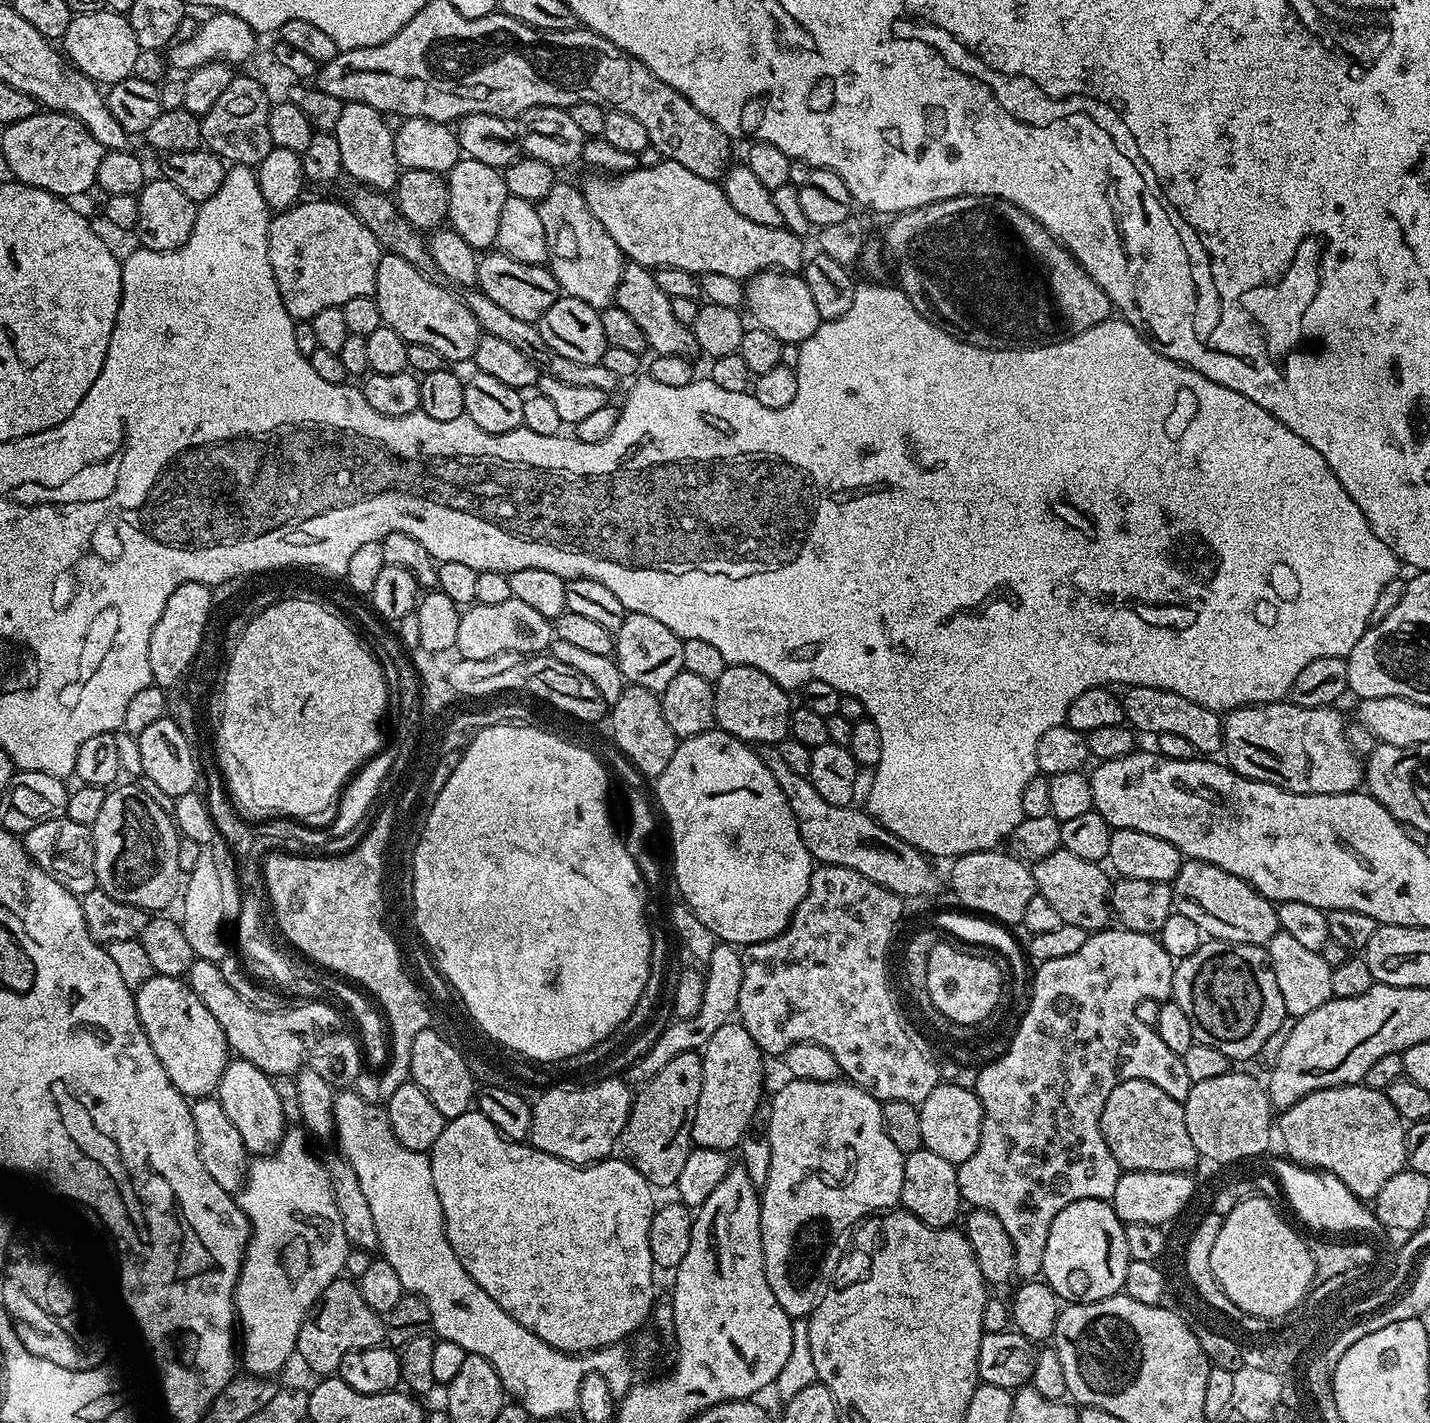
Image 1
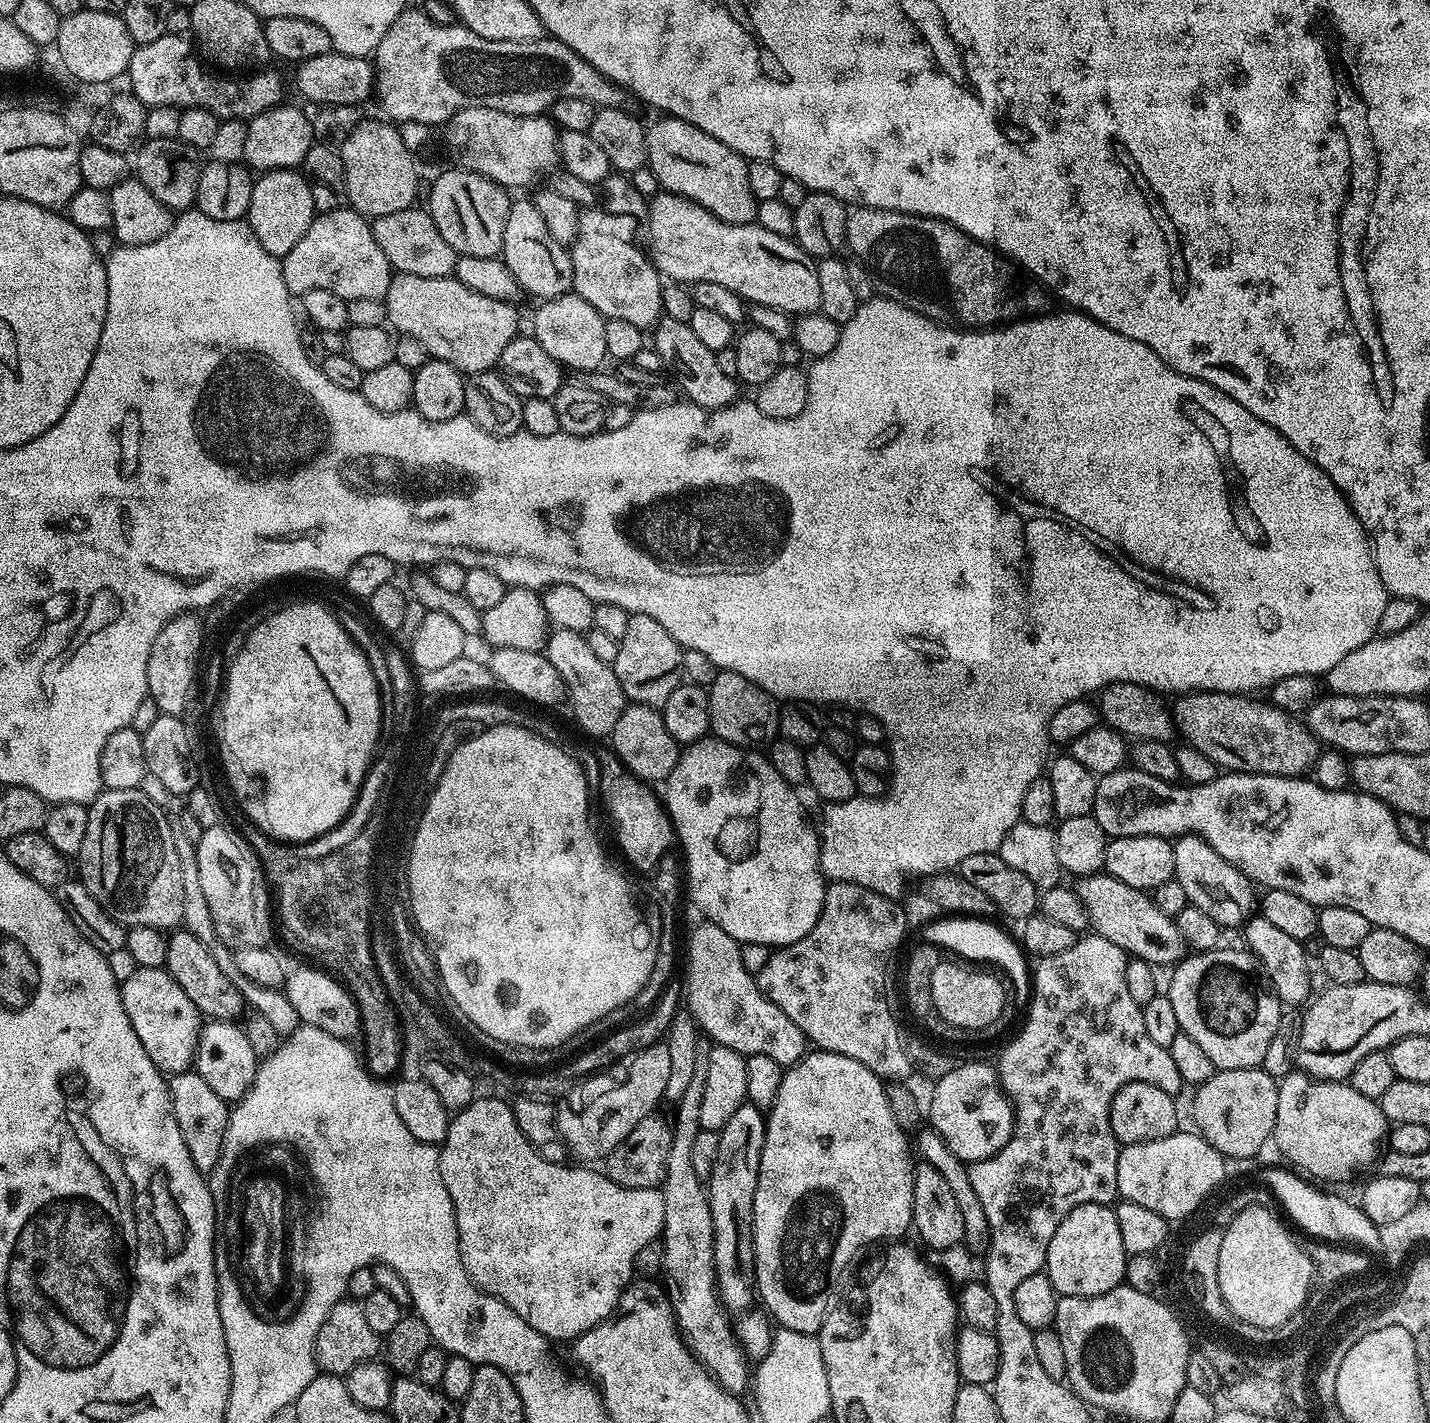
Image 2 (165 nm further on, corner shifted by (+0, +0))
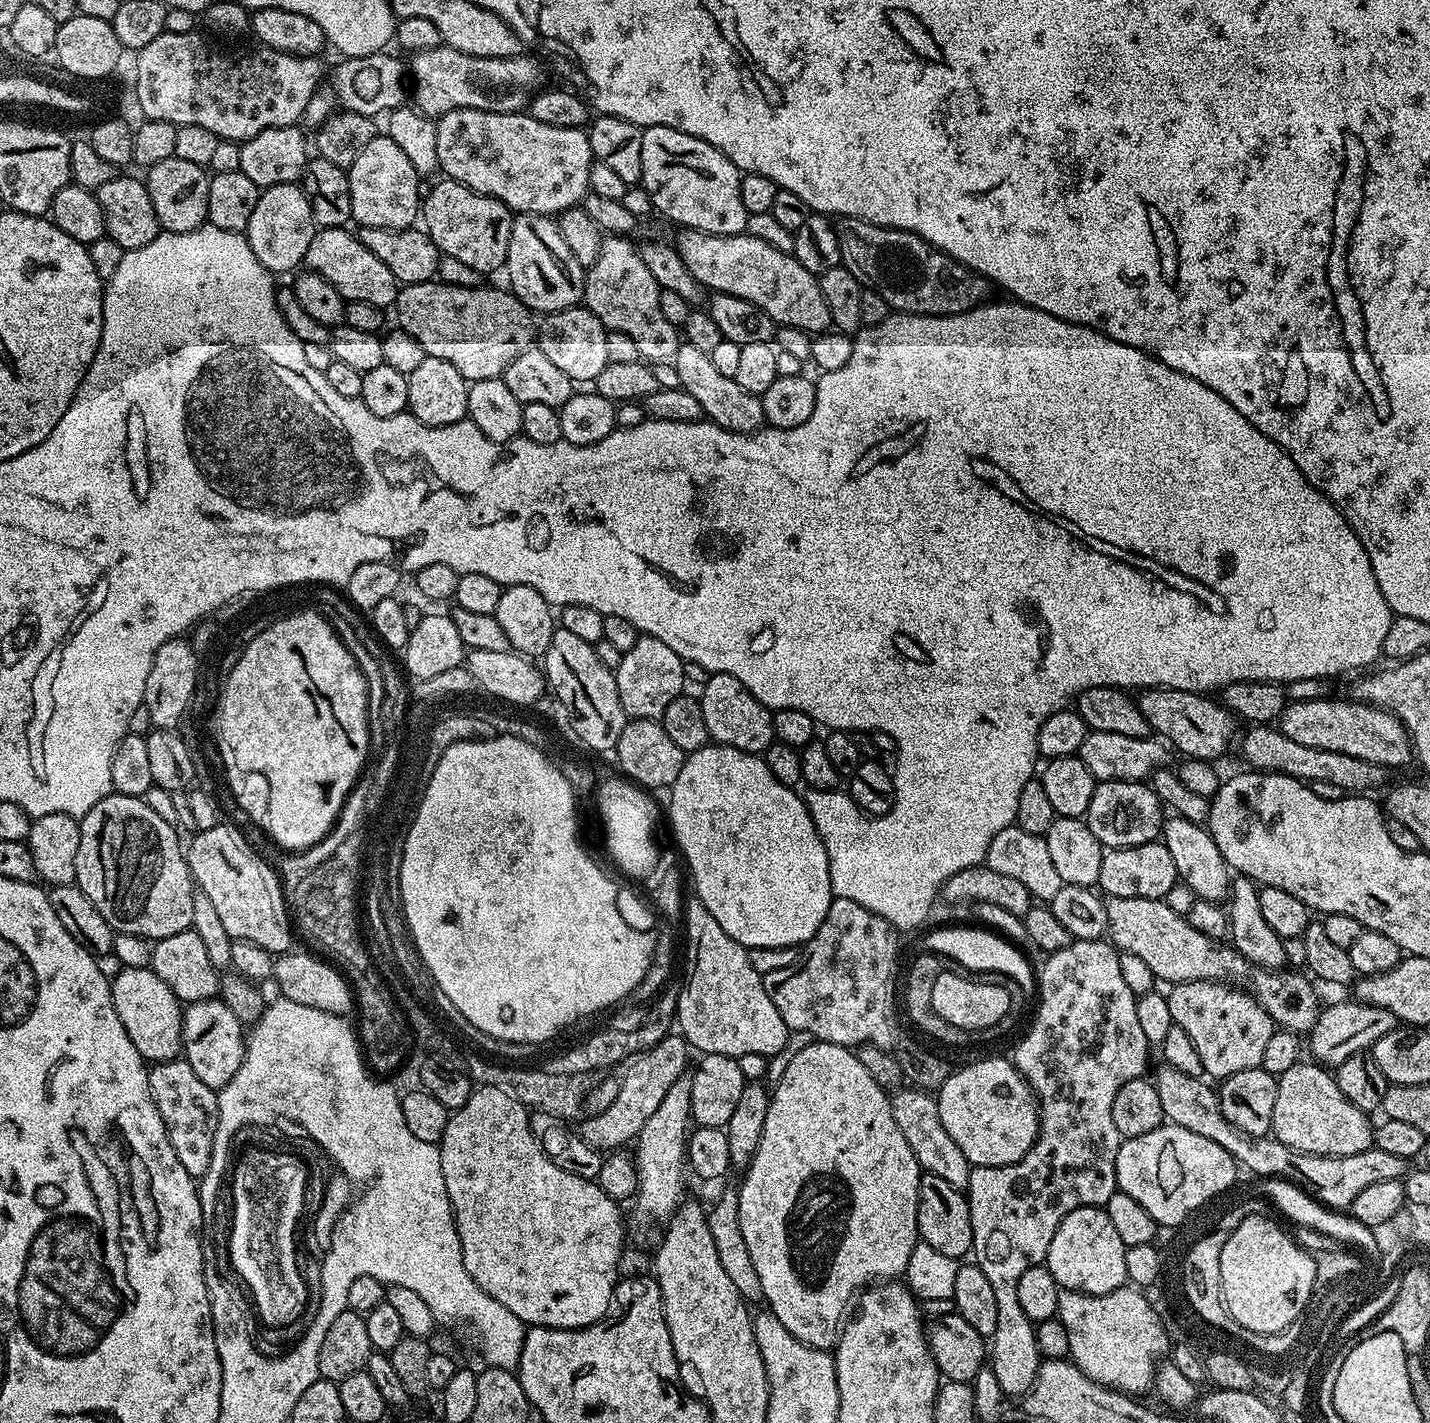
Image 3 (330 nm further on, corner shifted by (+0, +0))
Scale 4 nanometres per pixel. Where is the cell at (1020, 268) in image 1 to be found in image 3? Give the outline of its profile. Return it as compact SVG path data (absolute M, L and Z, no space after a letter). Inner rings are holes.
M841 216L835 221L840 247L840 263L850 270L864 288L886 298L889 309L914 316L954 316L989 299L989 281L976 275L951 256L940 252L913 232L883 228L853 216Z

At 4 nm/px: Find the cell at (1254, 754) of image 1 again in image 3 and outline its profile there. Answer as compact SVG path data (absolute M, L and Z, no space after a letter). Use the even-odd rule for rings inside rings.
M1146 688L1139 693L1138 703L1149 729L1157 737L1167 741L1173 749L1176 747L1181 752L1181 757L1216 762L1231 744L1233 747L1234 737L1237 735L1237 717L1211 695L1173 688Z

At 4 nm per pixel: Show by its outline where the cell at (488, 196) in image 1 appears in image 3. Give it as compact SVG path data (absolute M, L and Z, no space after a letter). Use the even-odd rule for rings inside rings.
M440 178L422 200L422 224L443 255L474 266L481 274L496 272L508 263L514 216L498 198L475 192L456 180Z

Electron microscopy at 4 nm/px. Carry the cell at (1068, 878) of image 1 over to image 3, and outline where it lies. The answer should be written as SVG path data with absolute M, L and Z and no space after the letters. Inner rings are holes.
M1109 896L1104 900L1104 905L1108 919L1107 935L1111 943L1120 952L1142 958L1142 962L1150 966L1157 981L1168 980L1169 985L1174 985L1195 980L1218 980L1243 988L1255 996L1266 1014L1270 1014L1273 1025L1289 1028L1297 1034L1311 1033L1316 1025L1322 1003L1316 997L1316 984L1303 971L1273 970L1251 964L1231 943L1211 940L1206 938L1206 934L1198 934L1198 930L1190 926L1187 916L1174 914L1174 910L1170 910L1163 900Z

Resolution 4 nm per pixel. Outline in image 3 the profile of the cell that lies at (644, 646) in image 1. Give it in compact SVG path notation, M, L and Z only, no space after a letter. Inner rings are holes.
M640 635L638 642L620 657L620 665L614 670L618 682L618 698L622 698L624 712L633 720L660 720L666 706L685 691L685 661L681 660L666 642L658 642L653 636Z

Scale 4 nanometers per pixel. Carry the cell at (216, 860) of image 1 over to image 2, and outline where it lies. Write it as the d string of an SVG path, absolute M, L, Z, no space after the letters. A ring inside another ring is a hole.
M220 822L199 833L196 850L199 881L210 908L213 937L231 950L267 945L270 891L255 850L239 831L223 828Z

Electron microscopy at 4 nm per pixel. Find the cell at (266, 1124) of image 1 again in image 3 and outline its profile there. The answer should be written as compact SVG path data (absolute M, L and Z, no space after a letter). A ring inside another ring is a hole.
M218 998L199 1000L184 1008L184 1047L183 1059L188 1061L190 1070L206 1082L206 1086L222 1089L242 1066L244 1045L246 1043L245 1025L234 1018L230 1006L223 1004Z

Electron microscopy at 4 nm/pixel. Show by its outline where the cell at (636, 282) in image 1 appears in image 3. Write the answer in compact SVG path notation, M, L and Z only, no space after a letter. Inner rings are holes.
M684 342L680 345L674 363L678 370L680 387L686 390L686 394L691 394L698 401L698 406L702 406L704 416L712 423L731 432L753 434L765 427L766 421L760 396L757 393L742 390L742 386L738 386L736 378L726 378L724 375L718 374L714 362L710 362L707 352L698 350L698 346L690 346Z

